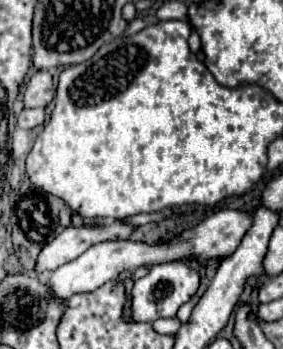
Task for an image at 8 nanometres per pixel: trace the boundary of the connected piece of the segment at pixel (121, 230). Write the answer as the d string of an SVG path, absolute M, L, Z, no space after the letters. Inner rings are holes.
M118 220L112 224L104 224L100 228L70 226L70 228L62 230L50 244L46 244L40 250L34 272L44 276L46 272L52 272L58 266L78 258L82 252L86 252L86 248L90 248L98 242L114 240L114 236L122 236L126 240L130 234L132 234L132 226L128 226L126 222L118 222Z

